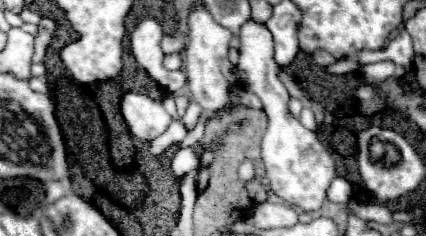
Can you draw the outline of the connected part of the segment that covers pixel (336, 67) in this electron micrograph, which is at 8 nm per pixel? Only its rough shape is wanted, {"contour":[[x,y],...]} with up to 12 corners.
{"contour":[[340,58],[326,70],[350,74],[360,68],[358,60]]}

